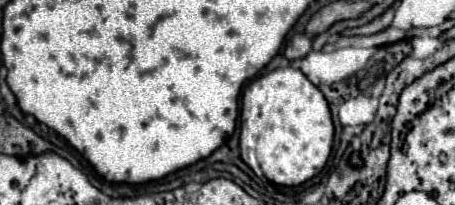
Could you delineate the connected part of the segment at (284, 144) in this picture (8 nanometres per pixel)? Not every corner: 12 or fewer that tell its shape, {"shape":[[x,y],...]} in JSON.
{"shape":[[294,67],[241,95],[241,159],[294,187],[322,171],[334,125]]}

